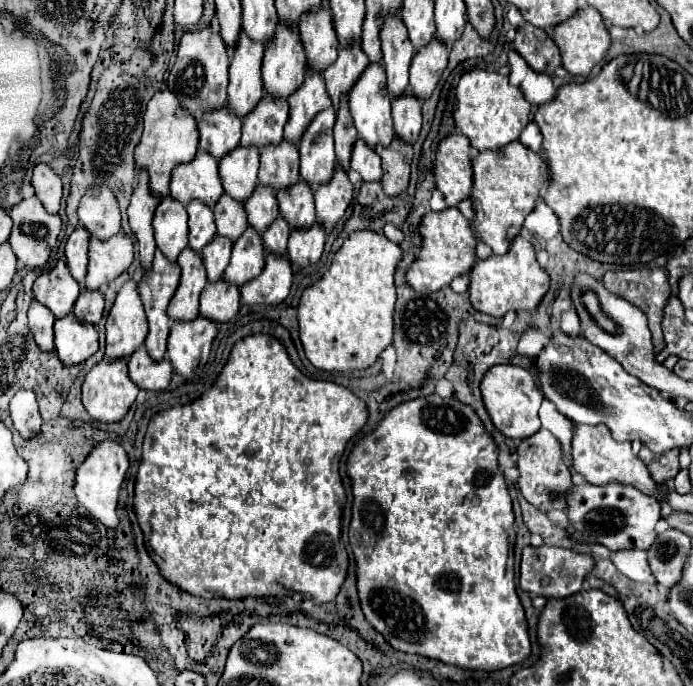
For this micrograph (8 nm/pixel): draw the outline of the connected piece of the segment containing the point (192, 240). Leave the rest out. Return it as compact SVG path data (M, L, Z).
M193 201L187 205L187 213L189 213L189 247L199 253L217 235L213 211L207 205Z

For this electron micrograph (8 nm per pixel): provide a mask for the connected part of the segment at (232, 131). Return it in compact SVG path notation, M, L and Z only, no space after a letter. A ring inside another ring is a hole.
M227 107L209 111L197 119L199 123L199 151L207 151L217 161L231 153L241 139L241 121L233 117Z

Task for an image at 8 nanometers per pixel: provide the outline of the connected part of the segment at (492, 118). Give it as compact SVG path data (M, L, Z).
M483 69L467 71L457 83L457 107L453 113L455 125L479 151L495 151L511 141L519 139L519 131L527 127L531 115L531 103L527 103L523 91L509 83L507 75L489 73Z

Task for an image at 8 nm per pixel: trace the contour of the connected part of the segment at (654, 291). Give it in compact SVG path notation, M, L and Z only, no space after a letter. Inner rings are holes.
M645 269L607 271L603 277L603 285L611 293L627 299L629 303L633 303L635 307L639 307L641 311L647 313L649 329L653 333L655 353L661 353L665 349L661 321L663 321L665 305L667 305L671 291L669 291L667 279L663 283L649 283L647 275L649 275L649 271L645 271Z

